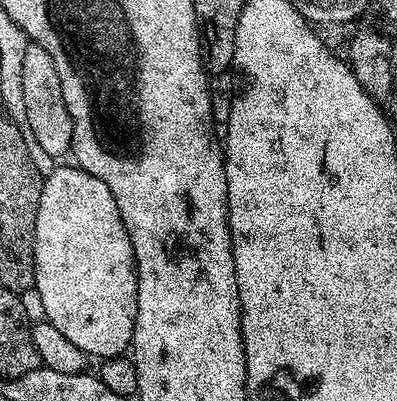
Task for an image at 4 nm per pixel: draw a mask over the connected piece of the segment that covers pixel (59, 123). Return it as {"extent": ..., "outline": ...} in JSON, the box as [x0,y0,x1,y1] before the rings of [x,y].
{"extent":[22,42,72,156],"outline":[[[30,42],[22,65],[22,98],[26,101],[27,131],[30,140],[48,156],[68,156],[72,151],[72,119],[62,98],[62,82],[58,82],[58,70],[54,58],[46,54],[41,44]]]}

